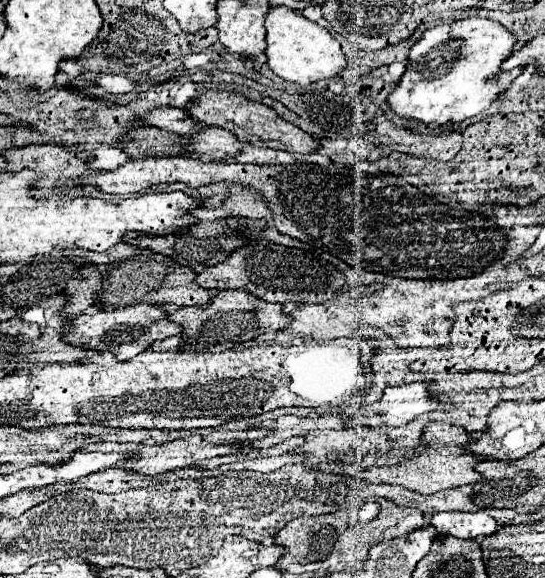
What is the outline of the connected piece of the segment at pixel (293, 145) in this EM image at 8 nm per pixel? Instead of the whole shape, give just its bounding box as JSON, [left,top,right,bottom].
[188,90,318,154]

